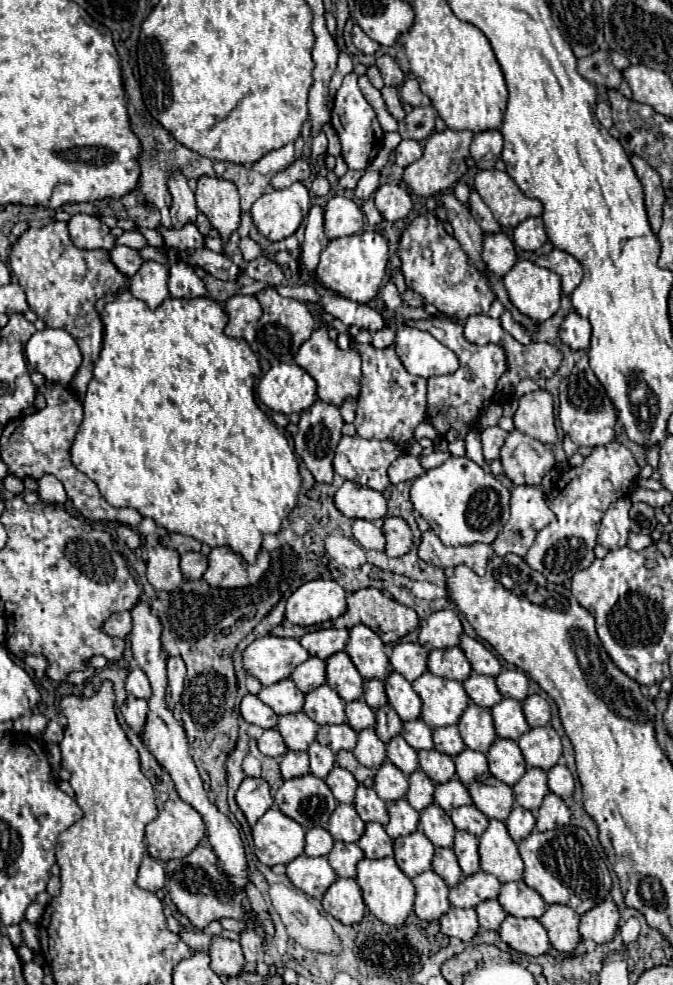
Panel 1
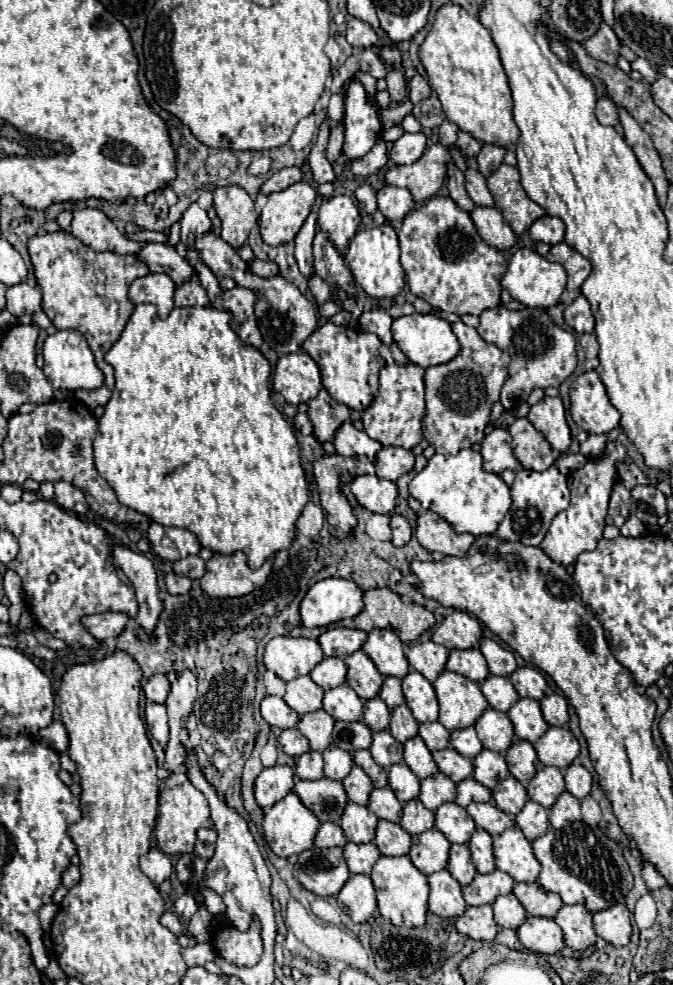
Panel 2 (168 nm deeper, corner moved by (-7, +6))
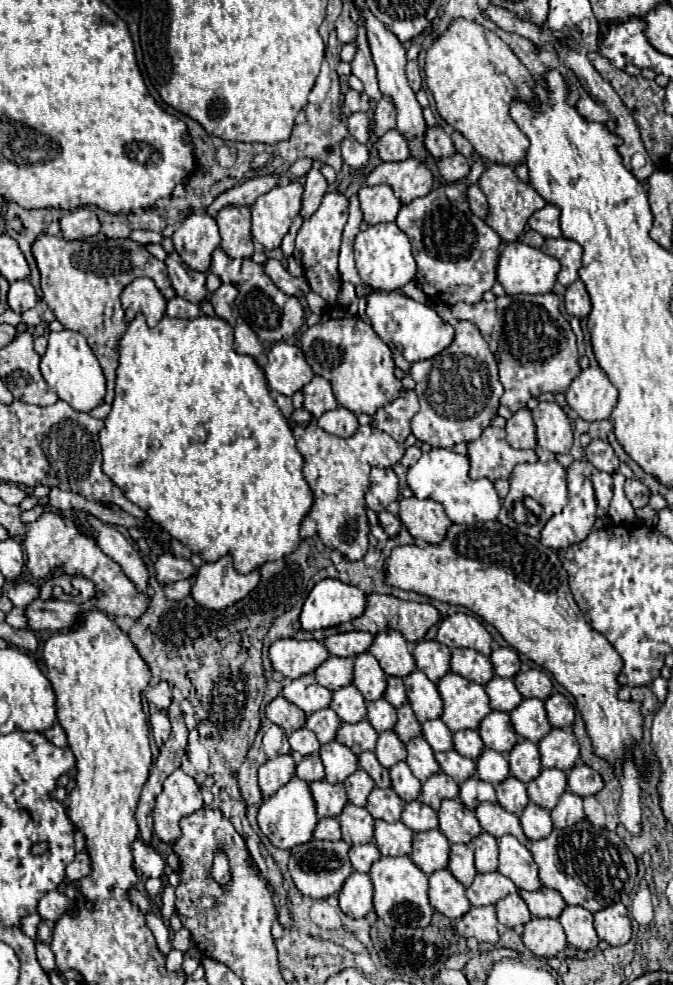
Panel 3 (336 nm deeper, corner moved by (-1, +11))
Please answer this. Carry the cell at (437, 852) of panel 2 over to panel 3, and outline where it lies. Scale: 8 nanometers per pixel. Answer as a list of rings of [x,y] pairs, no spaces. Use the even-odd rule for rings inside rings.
[[[430,829],[422,833],[414,833],[410,859],[416,867],[420,867],[426,875],[448,867],[450,843],[440,833],[440,829]]]

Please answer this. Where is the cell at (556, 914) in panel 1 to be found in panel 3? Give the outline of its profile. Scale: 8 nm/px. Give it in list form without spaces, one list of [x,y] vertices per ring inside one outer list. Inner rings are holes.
[[[568,905],[558,917],[562,923],[568,943],[576,949],[588,951],[598,945],[598,935],[592,925],[592,913],[580,905]]]

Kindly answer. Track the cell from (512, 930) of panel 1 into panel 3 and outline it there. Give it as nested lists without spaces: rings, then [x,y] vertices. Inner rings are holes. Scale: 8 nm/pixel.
[[[532,917],[524,925],[524,945],[538,957],[554,957],[566,949],[566,935],[558,919]]]

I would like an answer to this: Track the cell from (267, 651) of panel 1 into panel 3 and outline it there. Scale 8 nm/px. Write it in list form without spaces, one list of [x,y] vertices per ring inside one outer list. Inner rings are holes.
[[[278,639],[272,643],[268,657],[272,667],[288,679],[298,679],[312,673],[322,661],[328,659],[326,647],[320,641],[298,641],[298,639]]]

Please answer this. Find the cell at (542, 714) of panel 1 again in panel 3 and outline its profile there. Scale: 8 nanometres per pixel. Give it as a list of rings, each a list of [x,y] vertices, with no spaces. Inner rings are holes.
[[[560,693],[550,695],[544,701],[546,713],[548,713],[548,721],[552,723],[552,727],[566,727],[572,725],[574,721],[574,707],[568,703],[568,699]]]

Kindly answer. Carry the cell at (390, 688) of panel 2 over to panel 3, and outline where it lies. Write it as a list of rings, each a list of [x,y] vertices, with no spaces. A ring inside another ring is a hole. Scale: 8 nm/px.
[[[388,677],[388,687],[386,687],[386,693],[384,693],[384,699],[398,707],[402,703],[406,703],[406,689],[404,689],[404,683],[402,683],[402,677]]]

